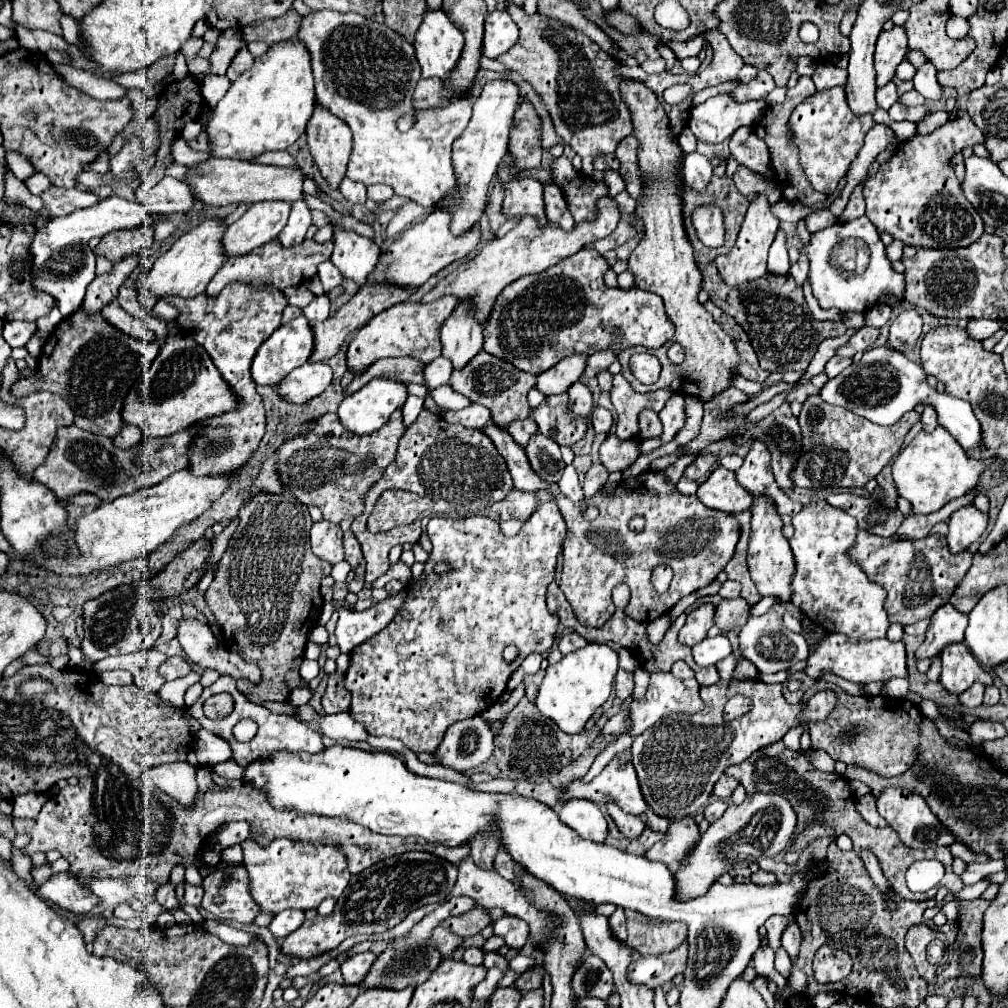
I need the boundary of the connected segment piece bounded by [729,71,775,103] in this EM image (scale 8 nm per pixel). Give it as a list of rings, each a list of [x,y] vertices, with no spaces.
[[[759,71],[757,77],[753,81],[749,81],[747,85],[741,85],[737,89],[733,89],[729,95],[743,103],[743,101],[751,101],[751,99],[765,99],[767,93],[771,93],[775,89],[775,83],[771,79],[771,75],[767,75],[765,71]]]

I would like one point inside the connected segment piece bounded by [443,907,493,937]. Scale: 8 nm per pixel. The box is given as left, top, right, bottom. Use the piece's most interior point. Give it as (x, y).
(477, 919)

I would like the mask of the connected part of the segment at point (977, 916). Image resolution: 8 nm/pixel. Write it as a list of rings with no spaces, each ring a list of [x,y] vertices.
[[[975,899],[963,901],[961,917],[959,917],[959,935],[953,945],[953,957],[945,971],[935,977],[937,983],[943,983],[953,977],[977,977],[981,975],[981,927],[983,927],[983,913],[989,907],[989,901]]]

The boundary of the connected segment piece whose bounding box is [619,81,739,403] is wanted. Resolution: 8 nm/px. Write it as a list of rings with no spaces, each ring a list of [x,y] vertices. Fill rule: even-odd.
[[[621,83],[623,99],[631,107],[635,119],[635,137],[639,139],[639,165],[645,179],[645,197],[643,203],[637,203],[637,215],[643,219],[645,237],[637,245],[637,249],[629,257],[629,267],[635,275],[635,287],[643,291],[657,293],[663,303],[667,317],[675,325],[675,335],[669,343],[659,349],[653,349],[653,355],[661,363],[661,375],[653,385],[643,385],[637,381],[629,369],[629,357],[635,353],[631,349],[623,349],[619,353],[621,375],[631,383],[631,387],[639,393],[671,389],[673,393],[697,397],[701,403],[711,401],[715,395],[723,393],[729,387],[731,377],[737,373],[739,353],[735,349],[733,339],[721,329],[721,325],[713,319],[711,313],[697,301],[697,293],[701,289],[701,273],[693,261],[693,247],[687,243],[687,235],[683,231],[681,221],[681,199],[679,187],[675,187],[675,171],[681,169],[681,147],[677,139],[671,139],[671,129],[667,129],[667,115],[659,107],[659,101],[643,83]],[[679,343],[685,349],[685,363],[673,365],[667,361],[667,349]]]

